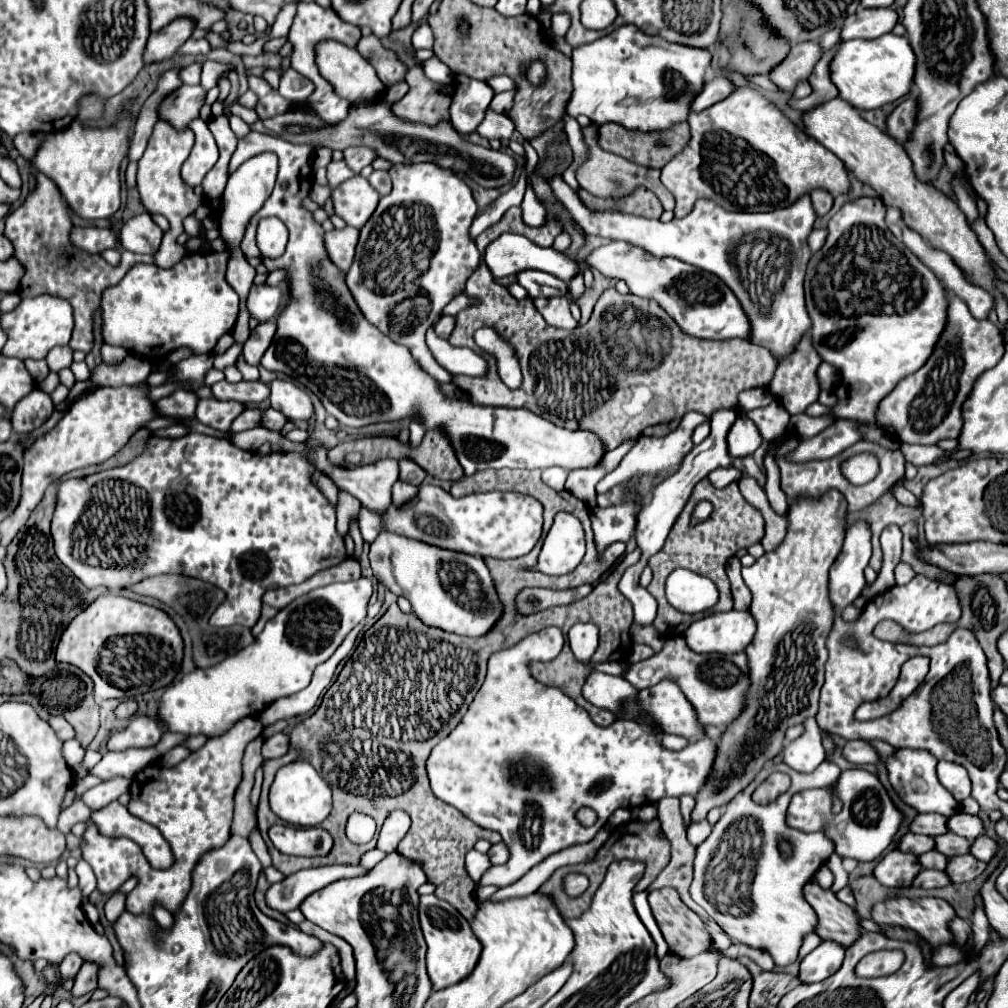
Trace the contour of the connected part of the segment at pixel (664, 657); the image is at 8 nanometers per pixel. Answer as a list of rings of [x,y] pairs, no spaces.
[[[671,637],[671,649],[661,649],[657,655],[645,661],[631,663],[623,673],[623,679],[627,679],[635,689],[657,685],[663,679],[675,681],[687,701],[693,705],[699,723],[715,727],[727,727],[743,711],[749,685],[745,653],[693,653],[683,637]]]

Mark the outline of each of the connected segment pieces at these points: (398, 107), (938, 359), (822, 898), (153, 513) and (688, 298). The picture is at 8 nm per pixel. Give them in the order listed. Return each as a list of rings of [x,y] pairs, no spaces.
[[[411,67],[405,73],[405,81],[409,83],[409,91],[393,105],[395,115],[411,123],[423,123],[427,127],[449,121],[449,105],[455,93],[455,83],[443,85],[431,81],[425,77],[421,67]]]
[[[949,287],[947,295],[947,323],[933,347],[927,363],[913,375],[905,377],[895,389],[881,399],[875,417],[877,423],[895,439],[905,443],[935,445],[939,439],[955,439],[961,429],[961,405],[971,393],[975,379],[991,369],[1003,357],[1005,343],[999,329],[989,321],[977,321],[967,303],[959,299]]]
[[[811,879],[803,887],[803,895],[819,917],[815,933],[821,939],[839,941],[843,947],[847,947],[851,941],[855,941],[855,937],[859,937],[859,919],[855,911],[841,903],[831,889],[821,889],[819,883]]]
[[[189,433],[179,439],[149,437],[145,451],[141,455],[137,455],[131,463],[117,467],[117,469],[101,471],[101,473],[95,473],[95,475],[89,475],[83,479],[67,479],[61,483],[59,493],[57,493],[59,501],[57,501],[57,507],[53,513],[53,521],[51,521],[51,537],[55,543],[55,553],[61,559],[61,563],[65,567],[69,567],[71,573],[85,587],[105,585],[109,589],[123,589],[127,585],[133,585],[135,581],[141,581],[141,579],[153,577],[153,575],[163,575],[163,573],[181,573],[181,575],[203,579],[203,581],[213,583],[219,589],[223,589],[226,595],[225,601],[211,615],[211,625],[215,625],[215,627],[229,627],[229,625],[253,627],[259,619],[261,597],[265,591],[269,591],[273,587],[287,587],[287,585],[303,583],[309,577],[313,577],[315,573],[329,569],[333,565],[339,565],[347,557],[345,543],[335,529],[335,505],[331,505],[327,501],[327,497],[311,483],[313,473],[315,473],[315,465],[307,459],[305,453],[299,453],[299,451],[261,455],[257,451],[235,449],[235,445],[231,445],[229,441],[215,439],[215,437],[201,435],[201,433]]]
[[[611,241],[605,247],[595,249],[587,263],[599,269],[605,277],[621,279],[627,283],[629,291],[637,297],[645,297],[649,301],[657,301],[669,317],[683,329],[683,333],[697,339],[731,339],[743,337],[749,339],[749,321],[743,313],[737,297],[727,289],[727,285],[699,267],[683,263],[675,257],[653,257],[645,253],[641,247],[635,247],[627,241]]]

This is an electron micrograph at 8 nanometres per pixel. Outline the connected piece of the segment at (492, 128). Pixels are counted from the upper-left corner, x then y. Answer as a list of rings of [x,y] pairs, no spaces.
[[[491,107],[485,111],[485,119],[479,123],[479,127],[475,129],[481,137],[485,137],[487,141],[491,139],[511,139],[515,127],[513,127],[513,121],[507,117],[507,115],[501,115],[501,113],[495,113]]]

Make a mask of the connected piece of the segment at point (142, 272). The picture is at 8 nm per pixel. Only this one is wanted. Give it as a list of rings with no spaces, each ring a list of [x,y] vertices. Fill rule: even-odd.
[[[227,246],[225,251],[189,253],[171,269],[161,269],[157,265],[135,265],[119,285],[109,287],[103,293],[101,315],[103,315],[105,343],[121,345],[127,351],[147,357],[151,361],[161,359],[161,349],[165,355],[181,347],[191,349],[193,355],[211,353],[217,339],[227,331],[231,331],[237,319],[239,297],[235,289],[225,281],[225,269],[229,257],[230,248]]]

